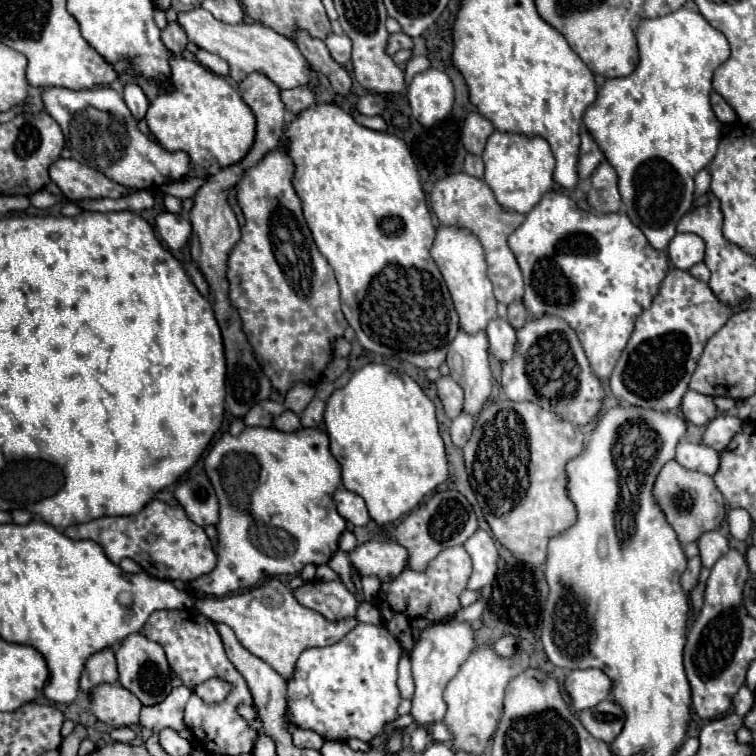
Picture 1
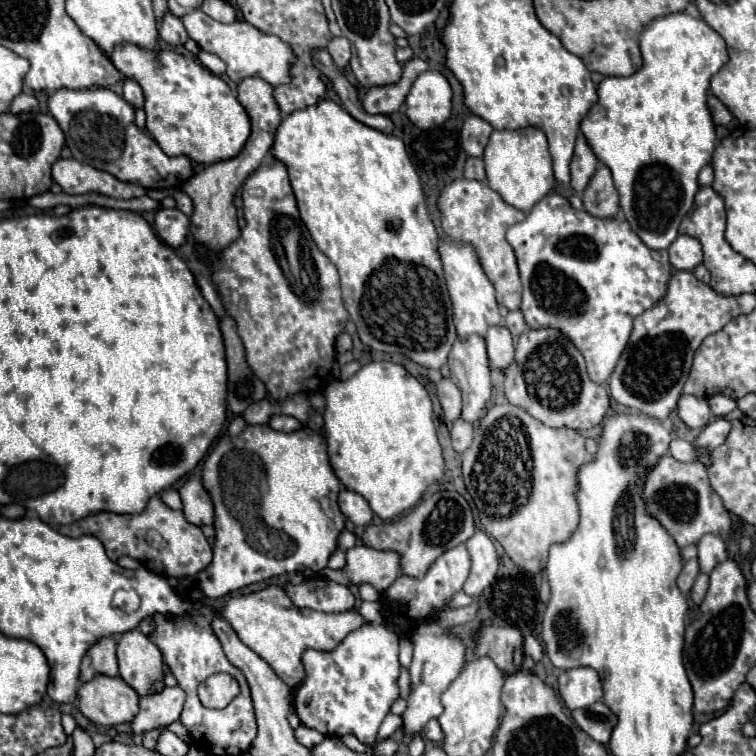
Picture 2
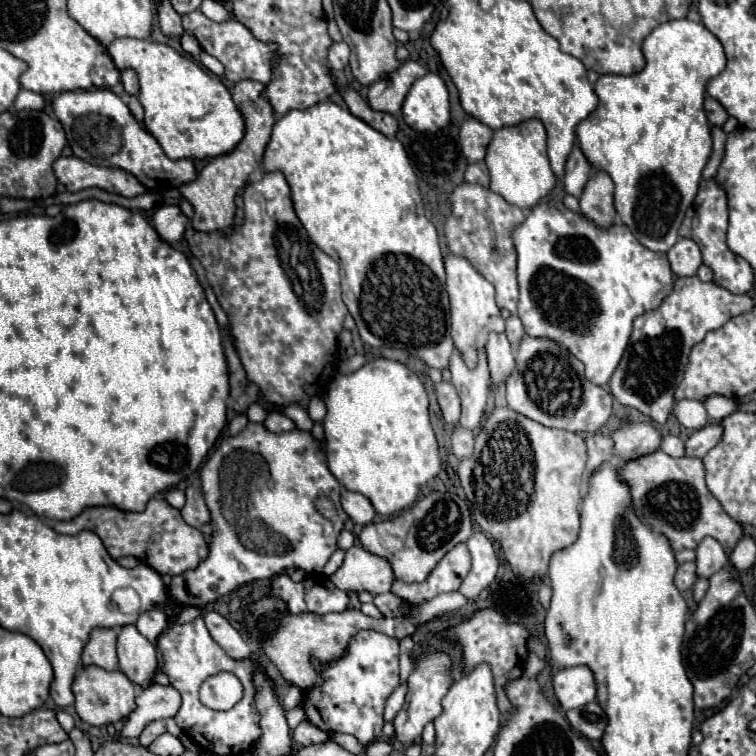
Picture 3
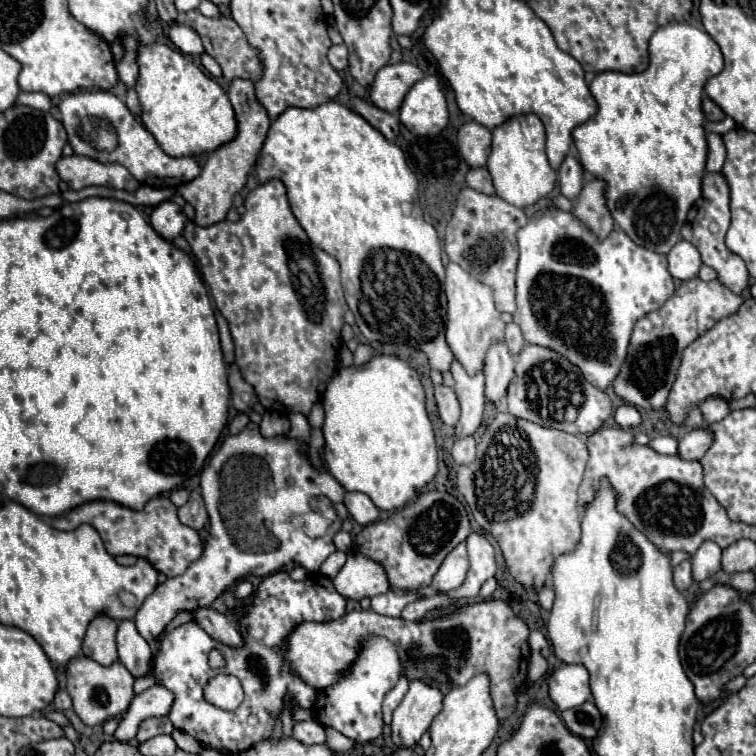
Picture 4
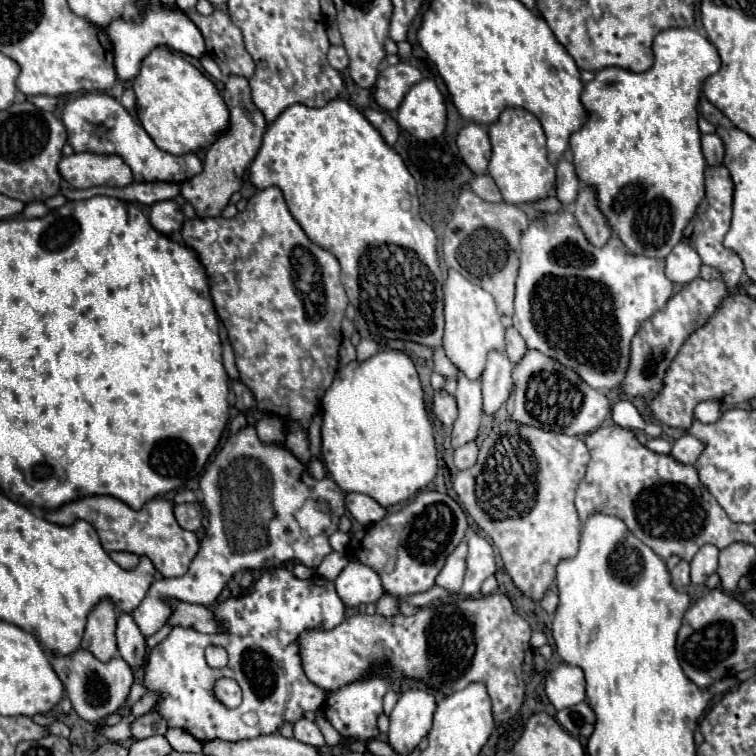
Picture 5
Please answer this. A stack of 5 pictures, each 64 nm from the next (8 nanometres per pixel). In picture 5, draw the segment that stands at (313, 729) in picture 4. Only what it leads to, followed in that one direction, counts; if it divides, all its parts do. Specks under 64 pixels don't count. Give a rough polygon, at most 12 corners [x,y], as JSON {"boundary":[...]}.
{"boundary":[[300,718],[294,738],[310,746],[324,746],[316,722]]}

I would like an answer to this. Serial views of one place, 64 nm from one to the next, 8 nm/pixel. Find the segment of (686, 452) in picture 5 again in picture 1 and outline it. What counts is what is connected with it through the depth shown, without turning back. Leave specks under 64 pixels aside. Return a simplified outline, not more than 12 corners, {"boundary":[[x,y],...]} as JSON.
{"boundary":[[720,414],[706,426],[702,444],[720,452],[742,428],[738,416]]}

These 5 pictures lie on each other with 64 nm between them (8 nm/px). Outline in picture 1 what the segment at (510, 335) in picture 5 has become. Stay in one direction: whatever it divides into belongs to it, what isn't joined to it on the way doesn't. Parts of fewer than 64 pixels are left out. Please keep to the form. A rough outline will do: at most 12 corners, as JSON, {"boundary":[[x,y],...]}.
{"boundary":[[520,300],[508,306],[508,318],[514,330],[526,324],[526,308]]}

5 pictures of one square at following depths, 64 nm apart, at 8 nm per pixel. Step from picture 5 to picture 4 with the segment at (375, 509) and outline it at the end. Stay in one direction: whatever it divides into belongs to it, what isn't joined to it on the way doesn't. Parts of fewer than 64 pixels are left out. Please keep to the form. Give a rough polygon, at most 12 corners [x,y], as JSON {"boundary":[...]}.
{"boundary":[[346,492],[344,504],[352,518],[368,526],[380,510],[362,492]]}

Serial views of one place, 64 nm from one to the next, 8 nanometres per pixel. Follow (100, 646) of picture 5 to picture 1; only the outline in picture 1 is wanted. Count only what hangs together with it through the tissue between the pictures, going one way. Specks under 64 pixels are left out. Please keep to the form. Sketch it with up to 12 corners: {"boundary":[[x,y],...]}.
{"boundary":[[104,648],[86,660],[80,690],[116,682],[114,650]]}

